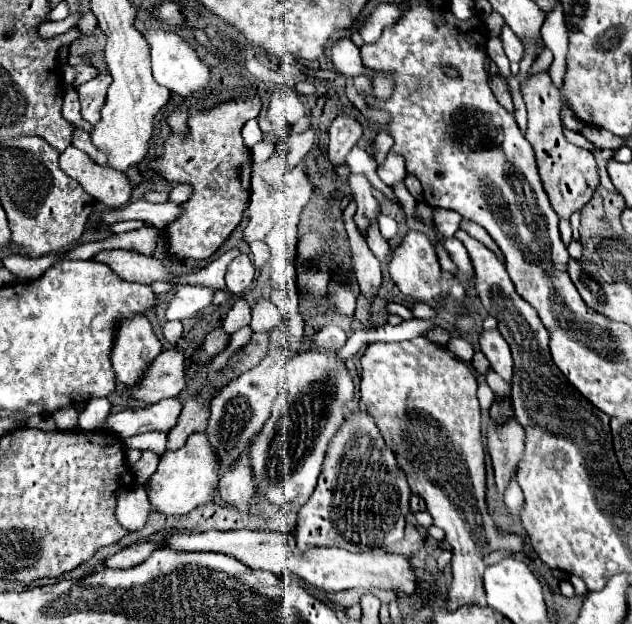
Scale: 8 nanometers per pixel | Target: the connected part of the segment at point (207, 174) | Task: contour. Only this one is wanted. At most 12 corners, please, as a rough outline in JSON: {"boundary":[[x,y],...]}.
{"boundary":[[259,98],[187,120],[151,170],[193,184],[165,230],[177,260],[209,258],[241,222]]}

